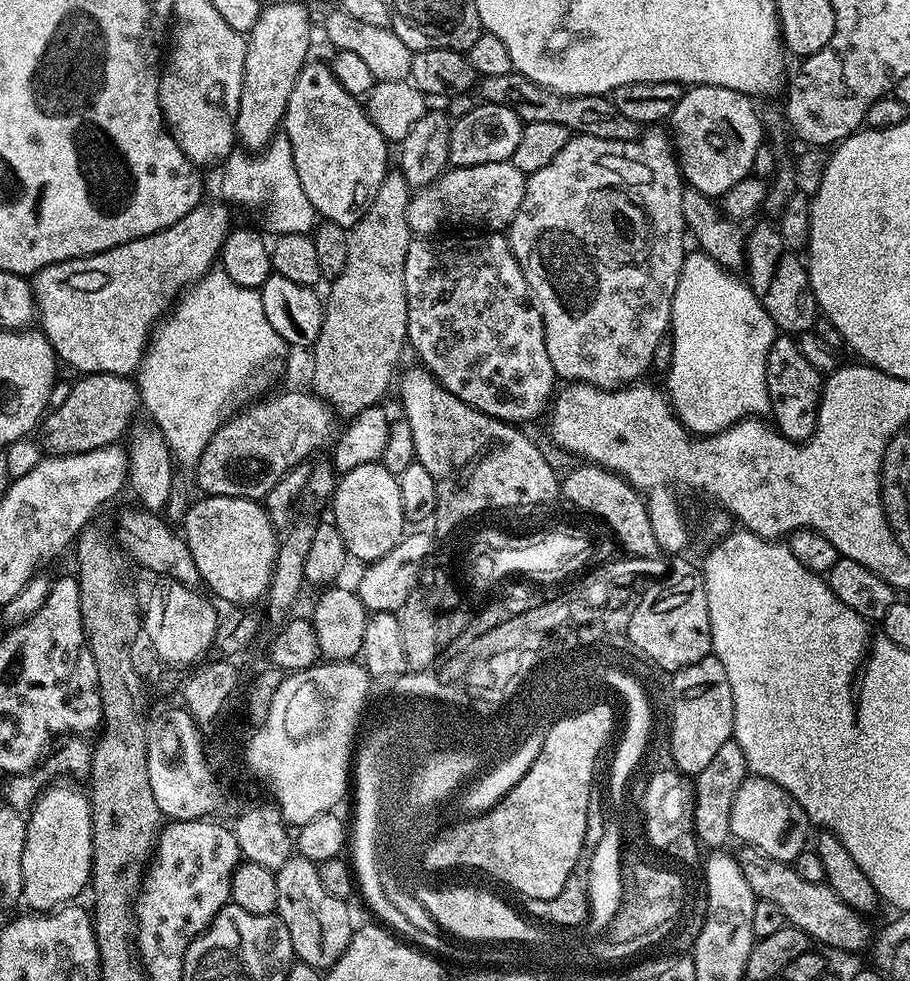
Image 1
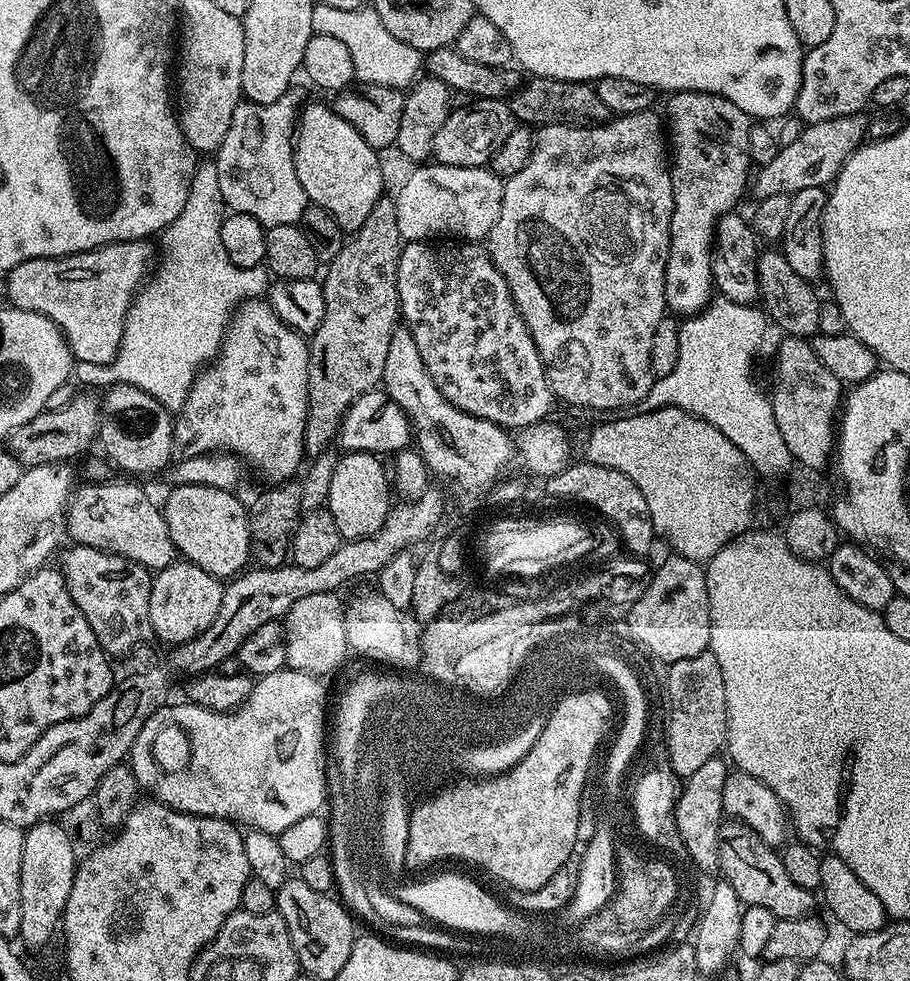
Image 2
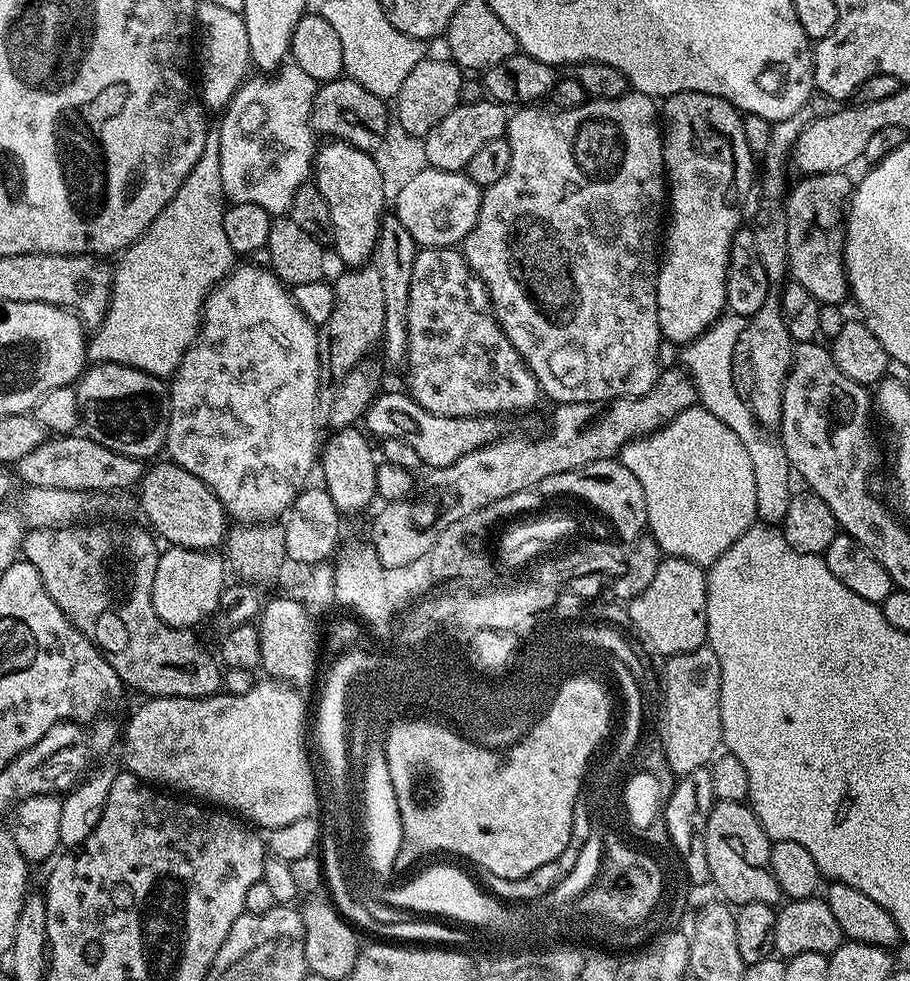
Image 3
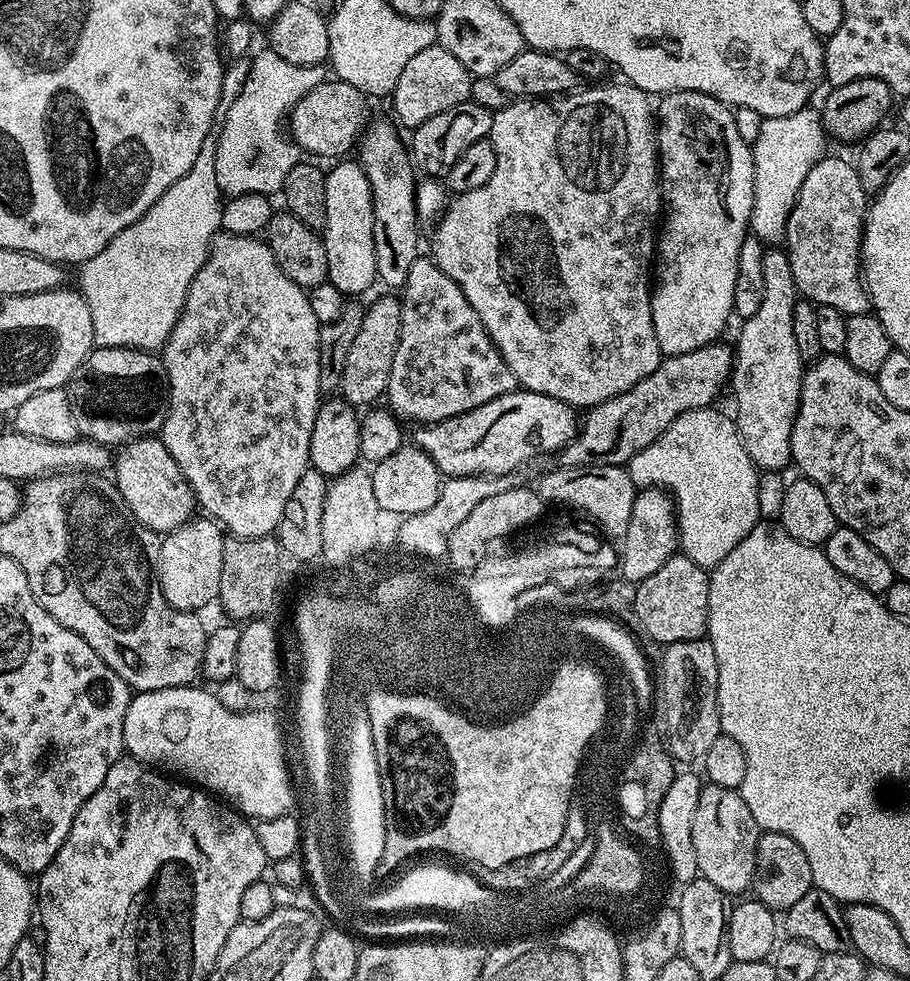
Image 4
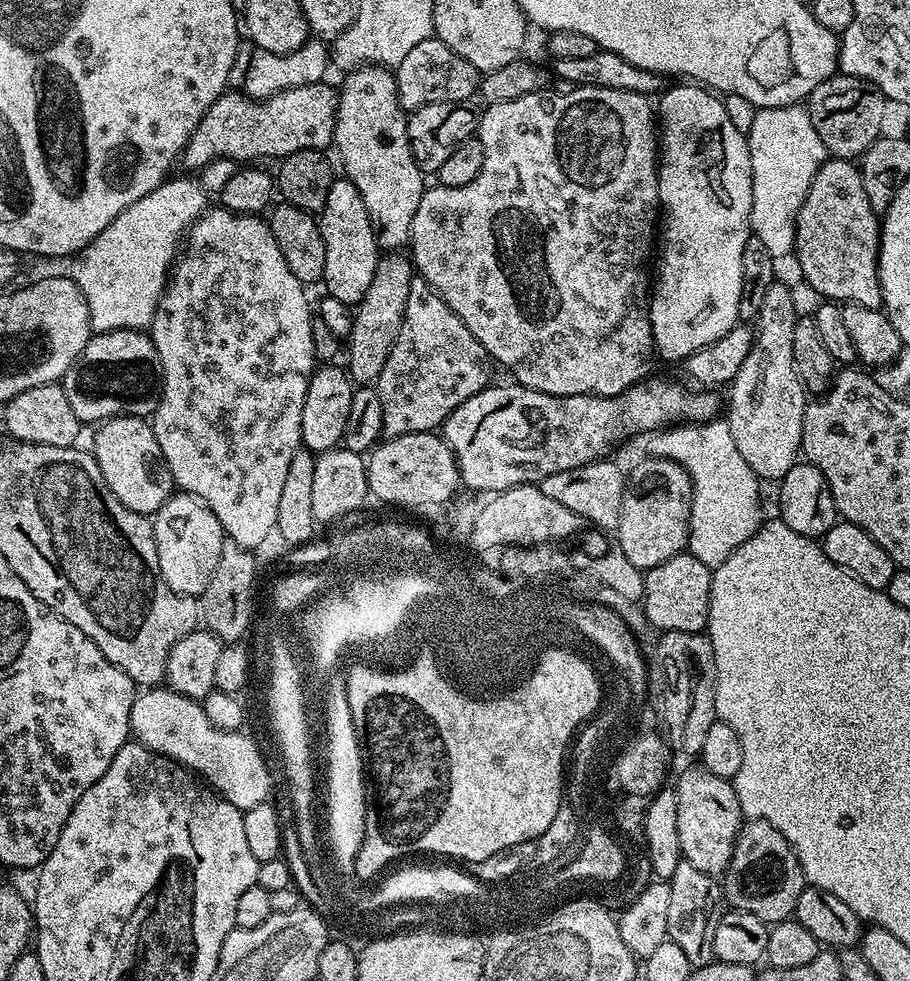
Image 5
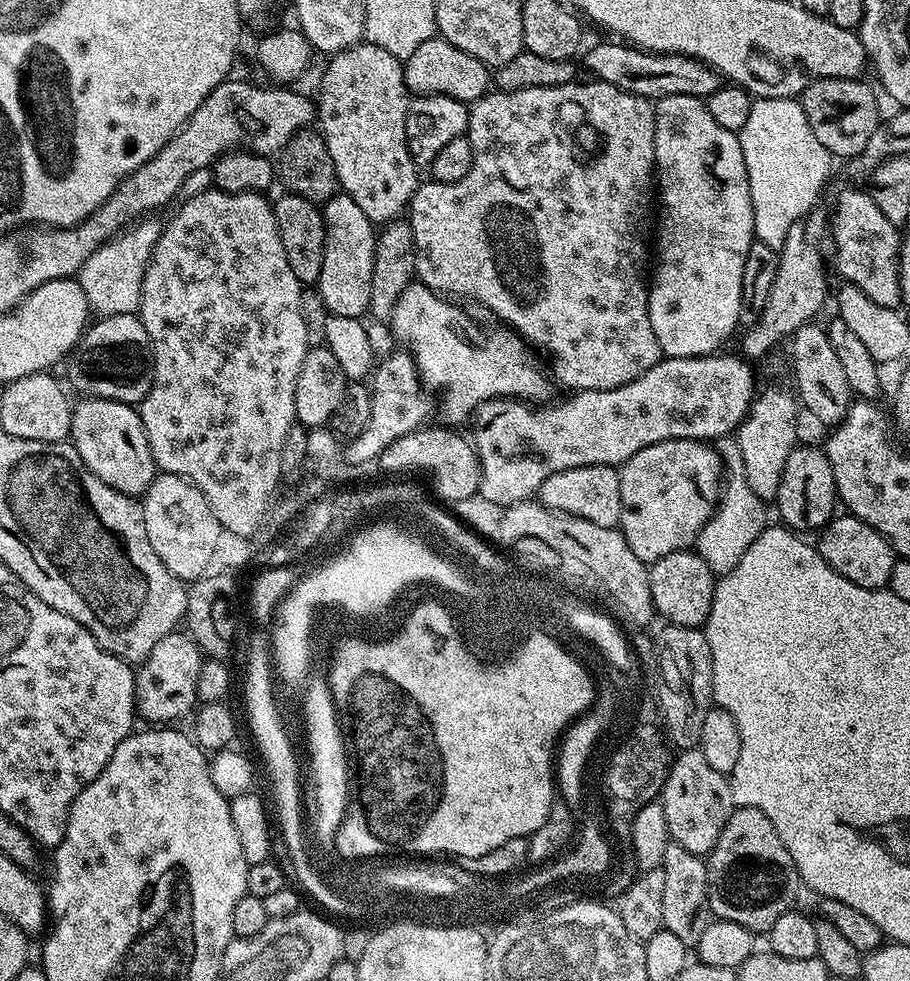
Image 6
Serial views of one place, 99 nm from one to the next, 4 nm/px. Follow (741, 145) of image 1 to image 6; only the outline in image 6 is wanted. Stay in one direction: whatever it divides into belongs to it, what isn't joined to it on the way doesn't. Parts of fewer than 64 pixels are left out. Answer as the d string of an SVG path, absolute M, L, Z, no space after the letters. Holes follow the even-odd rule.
M667 96L655 101L654 111L658 227L654 232L654 267L648 289L650 326L654 326L654 338L658 338L658 346L665 357L711 356L723 349L720 347L740 324L742 270L754 242L754 210L746 162L742 158L739 135L718 126L718 122L710 118L708 105L701 97Z

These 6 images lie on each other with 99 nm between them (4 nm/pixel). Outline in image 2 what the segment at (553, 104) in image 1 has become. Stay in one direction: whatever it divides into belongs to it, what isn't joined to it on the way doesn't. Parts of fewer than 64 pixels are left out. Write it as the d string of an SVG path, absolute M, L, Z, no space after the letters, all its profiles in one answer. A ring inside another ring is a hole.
M545 76L525 79L510 97L513 116L524 126L545 124L569 124L588 128L591 124L607 124L610 119L608 107L598 98L595 87L583 80L555 80Z

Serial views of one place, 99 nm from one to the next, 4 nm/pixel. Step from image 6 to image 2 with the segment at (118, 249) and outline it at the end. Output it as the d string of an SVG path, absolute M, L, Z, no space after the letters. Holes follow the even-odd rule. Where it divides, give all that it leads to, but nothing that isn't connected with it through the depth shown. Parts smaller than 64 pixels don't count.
M214 162L201 163L192 179L182 214L178 214L178 218L174 218L174 222L170 222L170 226L159 233L159 263L155 265L150 279L132 299L118 354L111 364L80 364L78 376L80 372L86 383L138 386L138 390L146 390L150 398L156 398L169 410L182 407L196 377L205 365L220 355L220 349L224 347L224 333L228 331L234 310L247 301L263 297L270 288L270 272L267 267L239 268L230 262L230 254L226 254L226 246L222 246L222 222L225 215L221 183L218 182L218 166Z

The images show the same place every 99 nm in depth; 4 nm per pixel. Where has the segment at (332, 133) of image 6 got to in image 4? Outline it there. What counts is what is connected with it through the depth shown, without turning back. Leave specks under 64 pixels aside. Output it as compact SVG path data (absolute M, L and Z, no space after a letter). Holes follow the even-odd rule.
M373 119L365 127L358 141L358 162L364 167L366 178L370 178L370 190L374 202L374 258L376 259L376 275L379 283L385 284L385 289L403 289L406 278L410 274L410 266L414 266L420 248L421 221L416 214L417 173L410 159L409 149L400 141L400 136L384 120Z

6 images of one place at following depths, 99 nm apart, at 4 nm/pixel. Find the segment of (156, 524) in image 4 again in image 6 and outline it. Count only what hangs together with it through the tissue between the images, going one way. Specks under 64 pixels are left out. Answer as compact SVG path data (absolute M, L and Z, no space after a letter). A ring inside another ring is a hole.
M84 398L79 402L81 404L77 403L72 409L72 431L70 433L72 447L78 450L82 462L86 462L90 471L98 474L98 478L102 478L102 482L106 482L106 486L127 496L139 497L148 489L152 479L158 475L139 411L133 405L106 398Z

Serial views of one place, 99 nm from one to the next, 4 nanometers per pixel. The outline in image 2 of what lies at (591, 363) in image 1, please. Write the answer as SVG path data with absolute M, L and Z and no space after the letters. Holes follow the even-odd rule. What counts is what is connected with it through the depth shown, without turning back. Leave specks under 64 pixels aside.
M655 111L635 112L634 114L626 114L625 116L616 116L609 119L607 124L591 124L588 128L579 128L578 126L570 126L569 124L545 124L535 133L532 153L526 162L526 166L522 166L522 170L518 170L518 174L507 177L504 180L504 201L502 202L502 210L498 214L498 220L494 222L494 230L490 230L490 234L486 238L486 247L488 256L494 262L494 266L506 278L510 294L514 298L516 308L520 311L520 316L526 322L526 326L530 330L530 334L534 338L534 346L538 346L538 354L544 363L544 369L548 375L548 385L552 388L552 395L557 401L565 400L568 404L577 404L580 408L624 408L620 410L628 410L631 404L640 404L646 398L646 394L650 390L654 379L652 373L652 343L656 340L656 331L660 328L660 323L666 317L666 268L668 262L668 247L670 246L670 222L672 221L672 211L674 210L674 190L672 189L672 174L670 171L670 160L666 155L666 132L662 127L662 120L655 116Z

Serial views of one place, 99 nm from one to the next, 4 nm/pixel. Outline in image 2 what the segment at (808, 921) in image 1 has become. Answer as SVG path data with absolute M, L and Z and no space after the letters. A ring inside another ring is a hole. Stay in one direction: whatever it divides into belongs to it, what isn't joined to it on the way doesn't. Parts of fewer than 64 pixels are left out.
M739 822L721 823L718 858L723 879L734 886L734 894L738 894L745 906L762 906L770 910L770 914L774 914L777 920L785 920L807 916L815 909L812 907L818 904L817 897L815 900L812 897L815 895L809 889L799 888L794 878L786 874L781 853L773 845L762 842L762 838L758 838L758 834L750 830L750 826Z

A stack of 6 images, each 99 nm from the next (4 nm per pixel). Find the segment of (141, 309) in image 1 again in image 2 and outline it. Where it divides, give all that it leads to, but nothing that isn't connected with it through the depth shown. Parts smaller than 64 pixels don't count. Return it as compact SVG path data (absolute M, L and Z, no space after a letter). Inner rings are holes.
M129 240L126 244L103 244L101 248L79 252L73 256L30 258L8 269L7 303L11 307L30 310L34 314L50 318L50 322L57 324L64 333L73 357L80 364L111 364L120 349L122 330L132 299L140 291L154 264L154 248L150 245L148 240Z

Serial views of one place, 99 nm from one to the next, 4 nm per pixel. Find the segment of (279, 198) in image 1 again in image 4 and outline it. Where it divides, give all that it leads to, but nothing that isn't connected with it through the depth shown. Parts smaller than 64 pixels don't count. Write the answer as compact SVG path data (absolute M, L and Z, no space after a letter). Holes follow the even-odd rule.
M272 49L262 50L255 56L238 94L229 106L227 103L222 128L220 134L217 133L216 136L214 174L217 175L220 192L230 198L246 193L262 193L270 196L273 195L272 192L279 193L283 189L286 175L290 174L290 170L300 160L299 148L285 130L287 118L292 106L328 76L327 69L323 65L295 66L294 63L279 58Z

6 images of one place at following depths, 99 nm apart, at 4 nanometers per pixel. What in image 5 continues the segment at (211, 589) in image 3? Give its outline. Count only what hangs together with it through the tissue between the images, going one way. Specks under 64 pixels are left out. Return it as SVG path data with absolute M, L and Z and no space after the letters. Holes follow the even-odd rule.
M177 491L154 513L152 529L154 530L156 549L158 550L158 566L166 586L178 593L179 596L200 598L206 590L206 586L210 585L211 576L215 573L215 568L218 566L222 554L225 534L218 518L214 518L210 509L194 494Z

